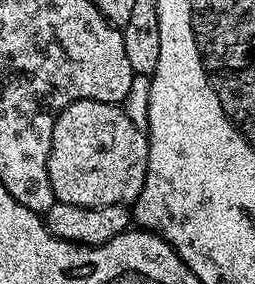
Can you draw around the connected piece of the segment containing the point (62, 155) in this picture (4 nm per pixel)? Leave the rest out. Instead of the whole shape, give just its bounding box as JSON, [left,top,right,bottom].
[48,100,150,208]

